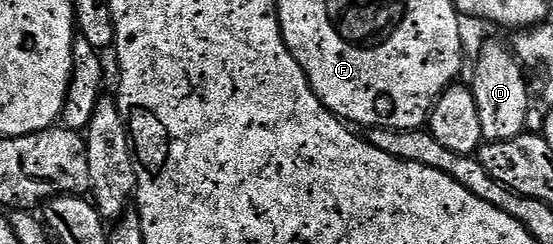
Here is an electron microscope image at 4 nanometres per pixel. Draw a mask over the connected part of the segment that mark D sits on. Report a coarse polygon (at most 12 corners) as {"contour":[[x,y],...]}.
{"contour":[[483,46],[472,82],[483,141],[526,132],[532,100],[509,47]]}

